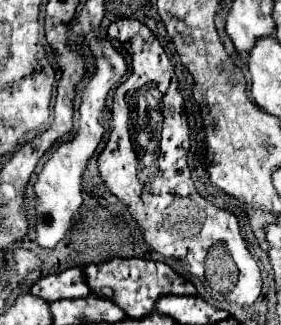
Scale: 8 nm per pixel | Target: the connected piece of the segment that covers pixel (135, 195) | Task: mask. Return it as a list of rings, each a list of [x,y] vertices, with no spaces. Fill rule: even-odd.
[[[117,19],[109,25],[107,37],[125,47],[131,57],[131,75],[115,89],[109,139],[97,159],[101,181],[127,205],[147,245],[163,257],[183,261],[201,281],[205,281],[205,257],[209,249],[223,245],[239,273],[235,287],[229,291],[231,303],[243,309],[253,307],[261,295],[261,271],[247,251],[237,217],[207,203],[193,187],[187,169],[187,153],[191,147],[189,125],[169,57],[157,37],[135,19]]]

